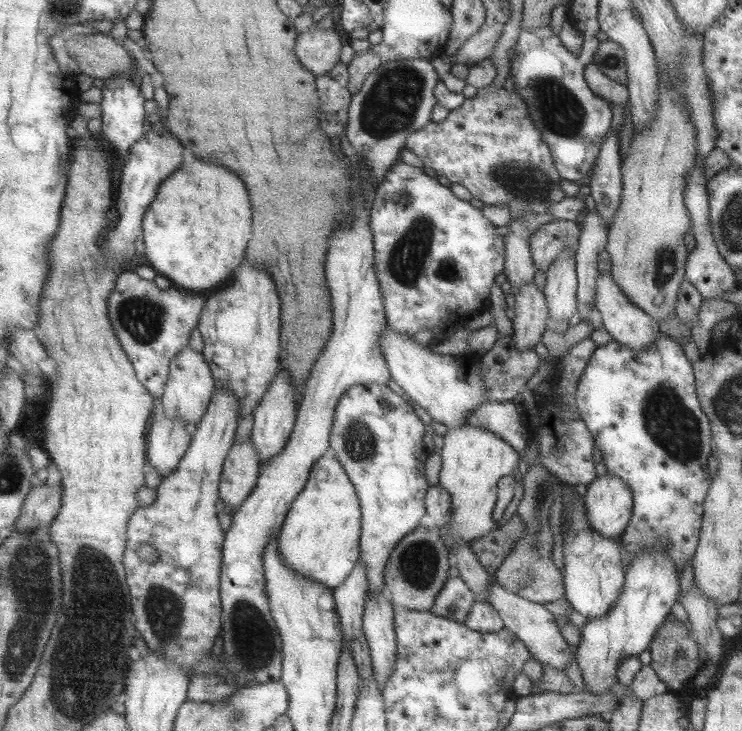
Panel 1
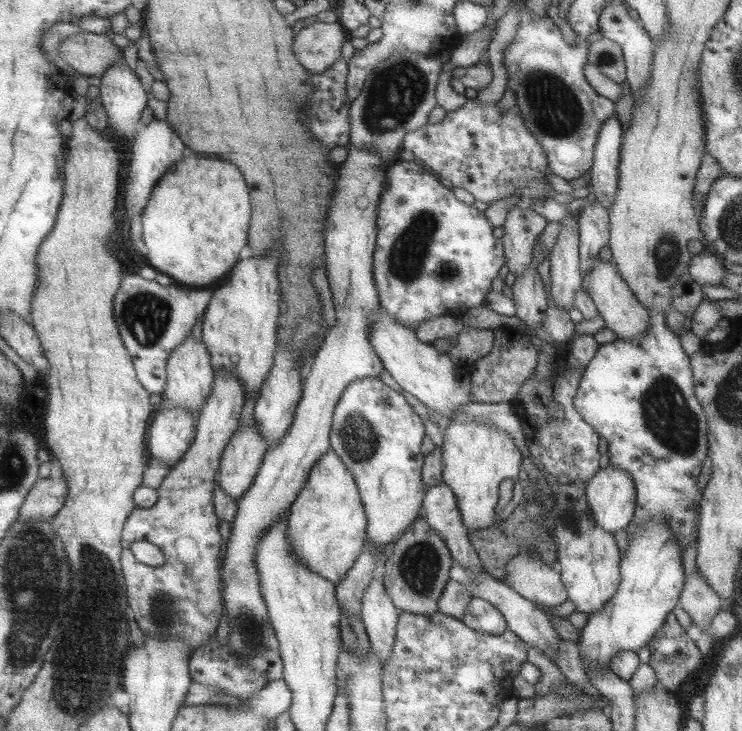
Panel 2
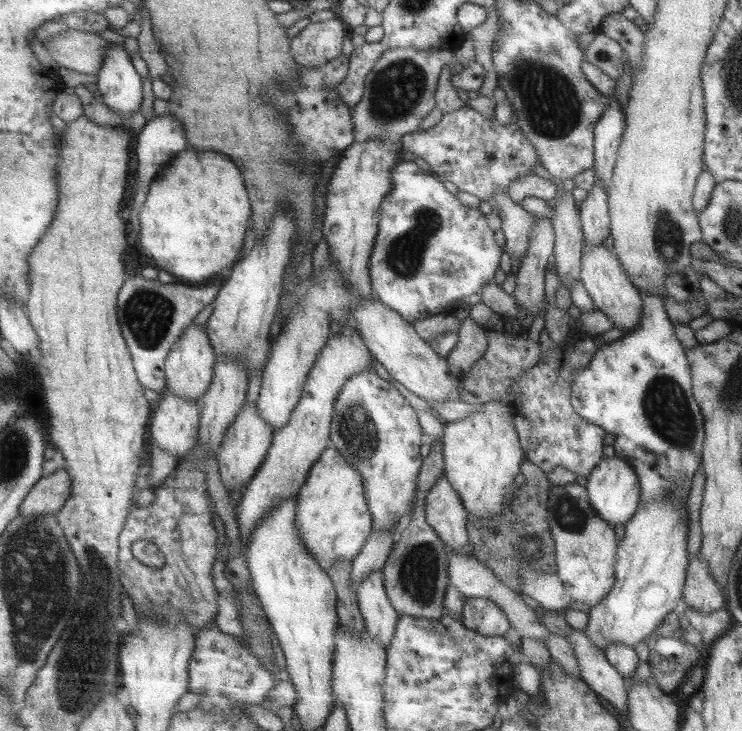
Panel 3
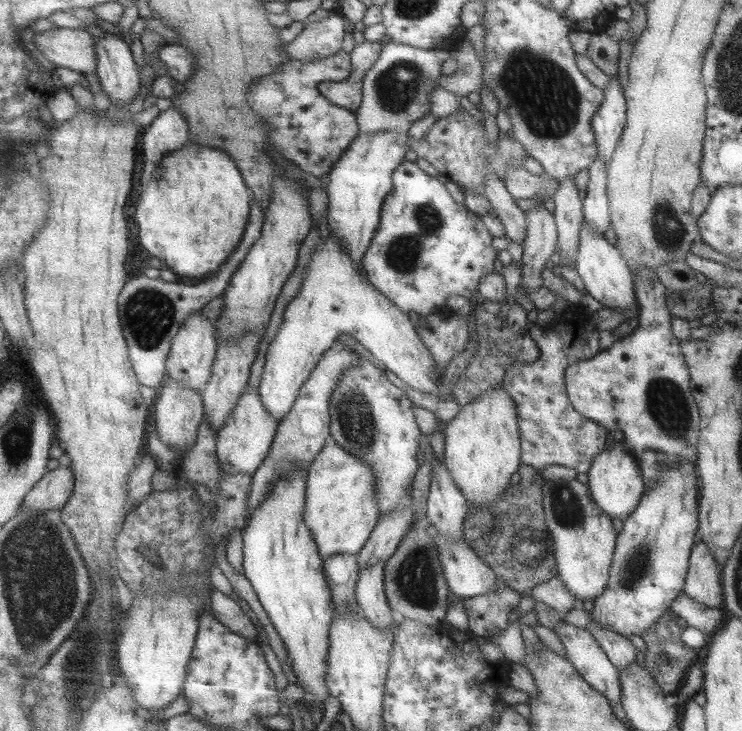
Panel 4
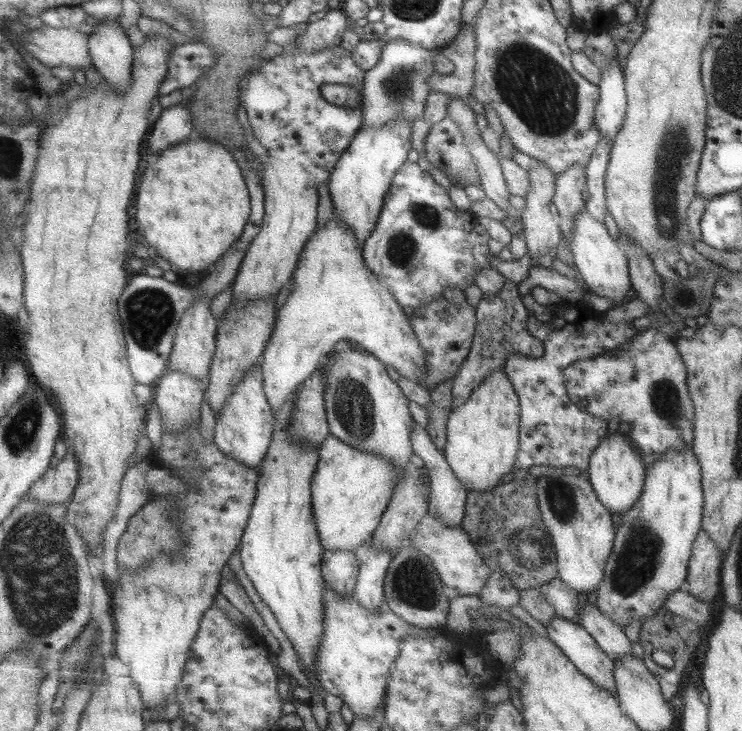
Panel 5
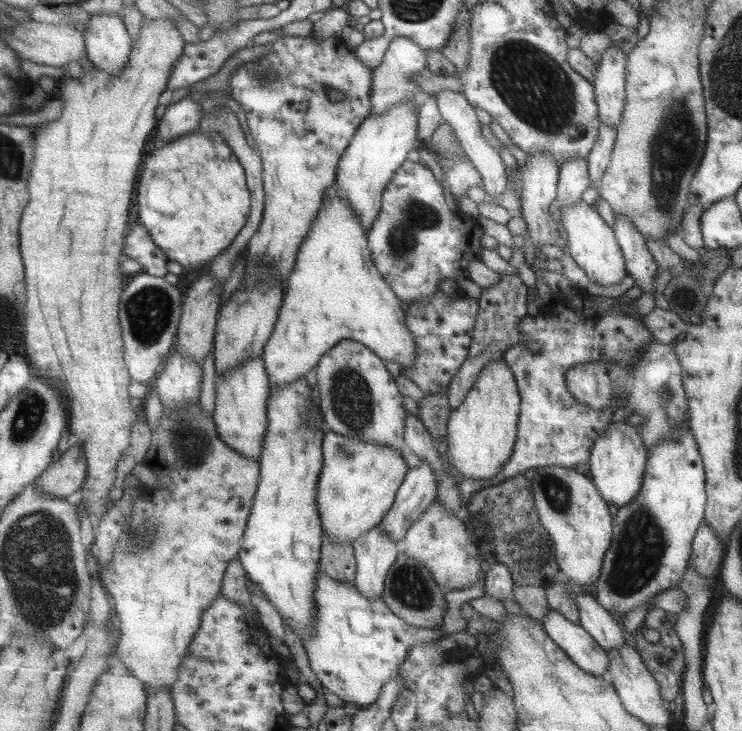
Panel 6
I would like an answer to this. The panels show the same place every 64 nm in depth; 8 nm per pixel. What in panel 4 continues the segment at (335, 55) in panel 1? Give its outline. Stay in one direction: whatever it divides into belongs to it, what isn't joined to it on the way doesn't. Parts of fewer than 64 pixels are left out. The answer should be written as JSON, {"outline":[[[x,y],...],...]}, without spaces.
{"outline":[[[336,10],[325,20],[308,22],[282,49],[288,54],[287,57],[305,62],[333,56],[344,49],[344,38],[349,32],[347,20],[347,17]]]}

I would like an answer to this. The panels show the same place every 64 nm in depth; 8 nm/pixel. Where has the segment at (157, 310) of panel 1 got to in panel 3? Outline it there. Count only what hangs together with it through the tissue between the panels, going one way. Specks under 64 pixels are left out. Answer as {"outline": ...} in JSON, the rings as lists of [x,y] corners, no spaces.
{"outline":[[[142,275],[129,276],[125,281],[120,290],[118,316],[134,358],[134,368],[144,387],[160,395],[167,390],[166,362],[171,349],[174,349],[183,333],[195,324],[199,314],[217,300],[226,276],[205,286],[163,284],[158,279],[149,280]]]}

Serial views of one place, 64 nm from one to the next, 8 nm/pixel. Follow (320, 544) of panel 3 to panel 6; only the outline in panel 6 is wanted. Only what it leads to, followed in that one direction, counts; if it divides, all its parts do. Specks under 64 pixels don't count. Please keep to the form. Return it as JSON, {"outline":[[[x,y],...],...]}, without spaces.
{"outline":[[[332,431],[326,434],[323,449],[324,467],[318,482],[323,530],[332,542],[353,542],[354,545],[358,538],[381,522],[409,468],[397,451]]]}

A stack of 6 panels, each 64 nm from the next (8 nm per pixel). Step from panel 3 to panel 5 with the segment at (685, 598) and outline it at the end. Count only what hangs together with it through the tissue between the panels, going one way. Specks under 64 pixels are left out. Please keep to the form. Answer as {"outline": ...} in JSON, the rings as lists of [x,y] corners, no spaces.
{"outline":[[[700,530],[693,541],[684,588],[693,598],[713,604],[719,592],[722,555],[715,543]]]}

